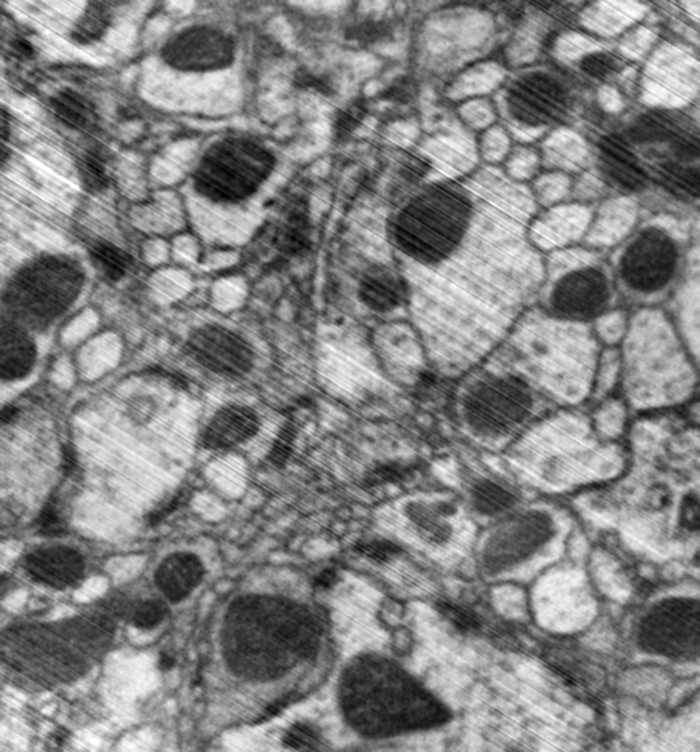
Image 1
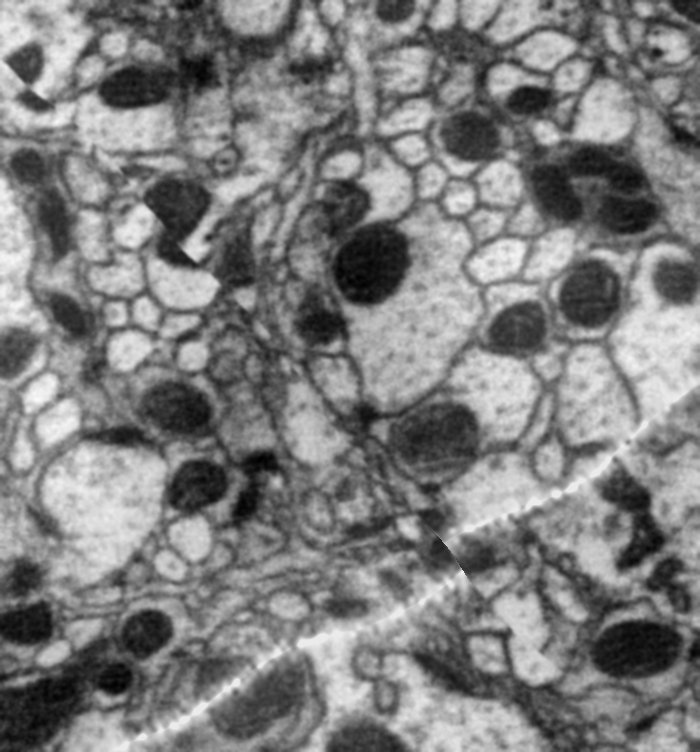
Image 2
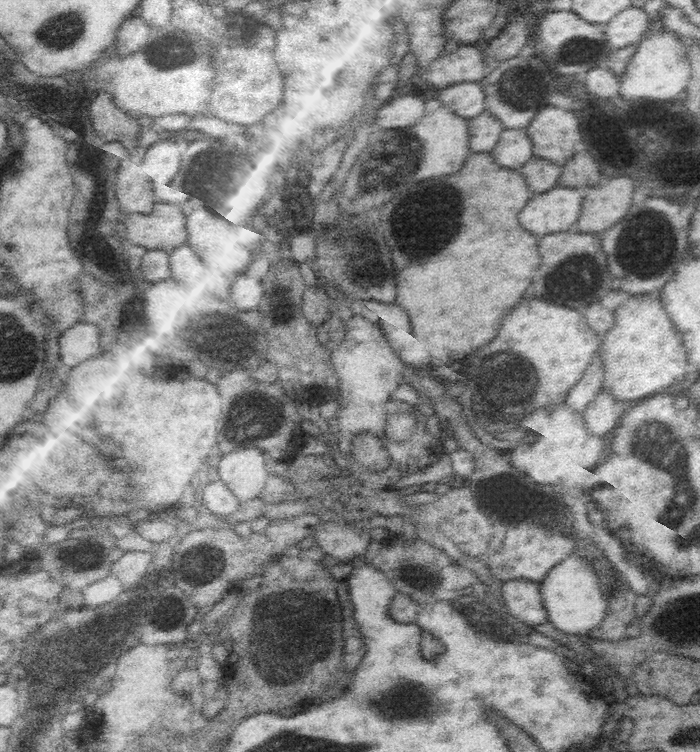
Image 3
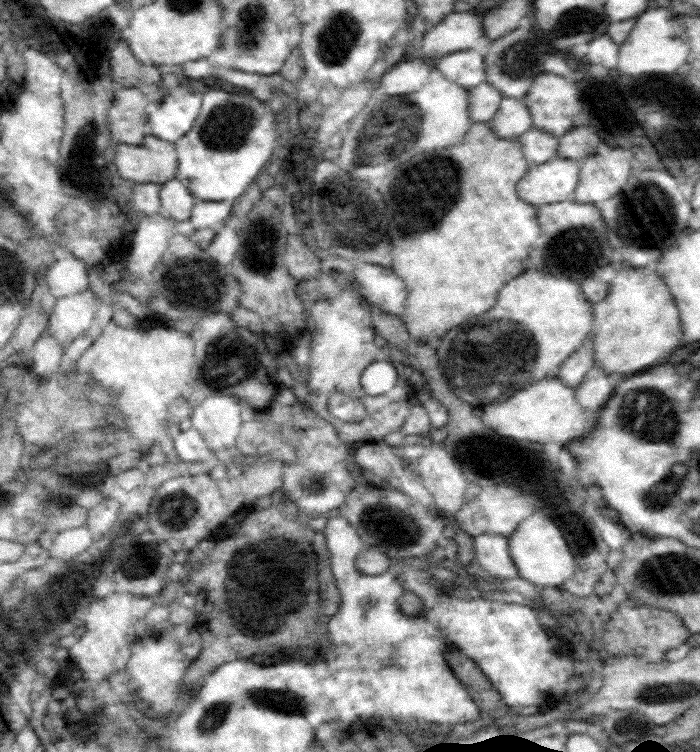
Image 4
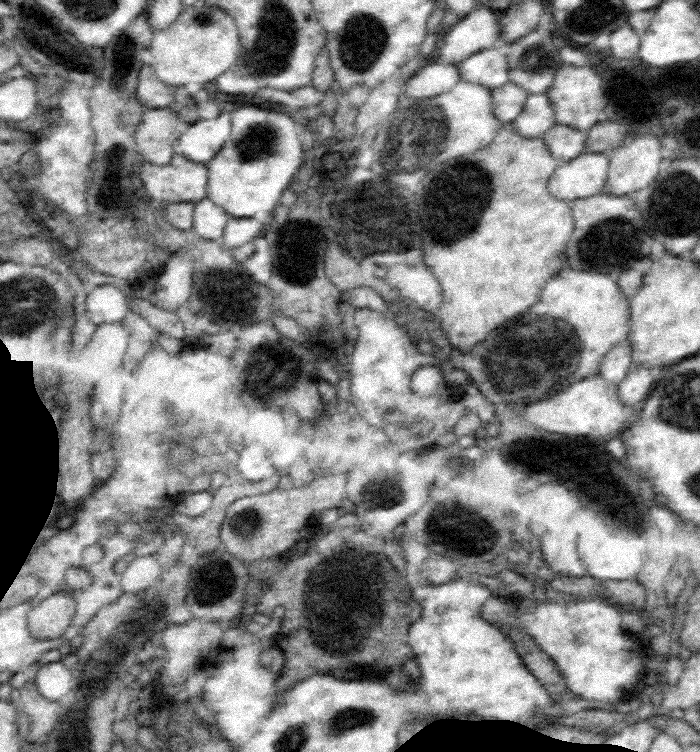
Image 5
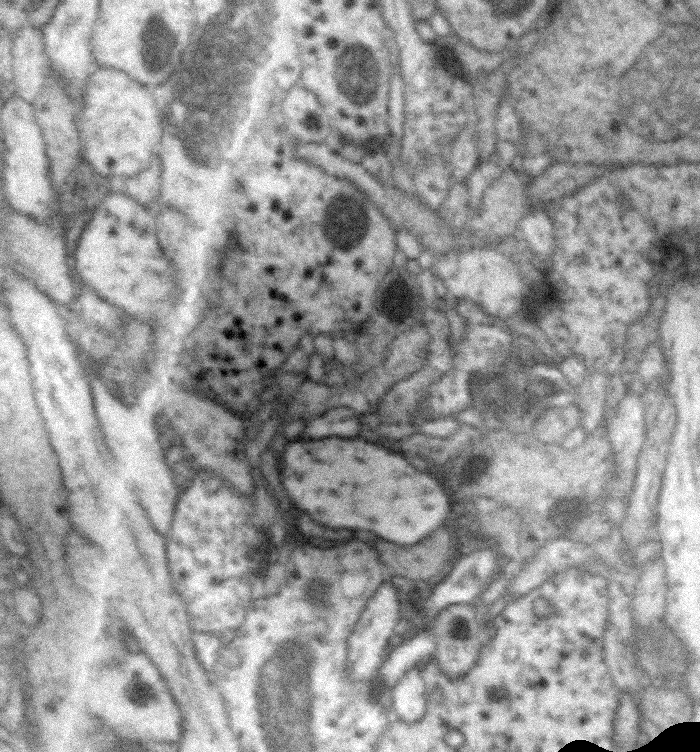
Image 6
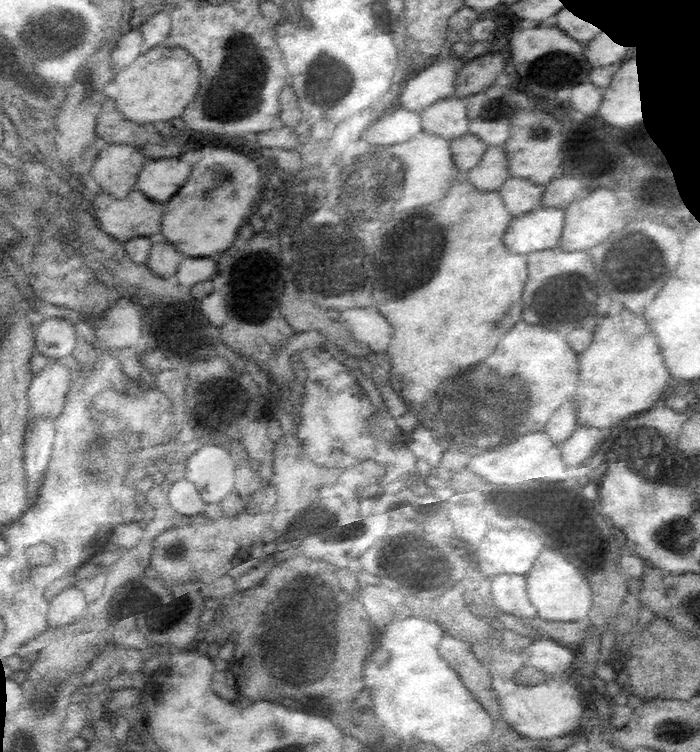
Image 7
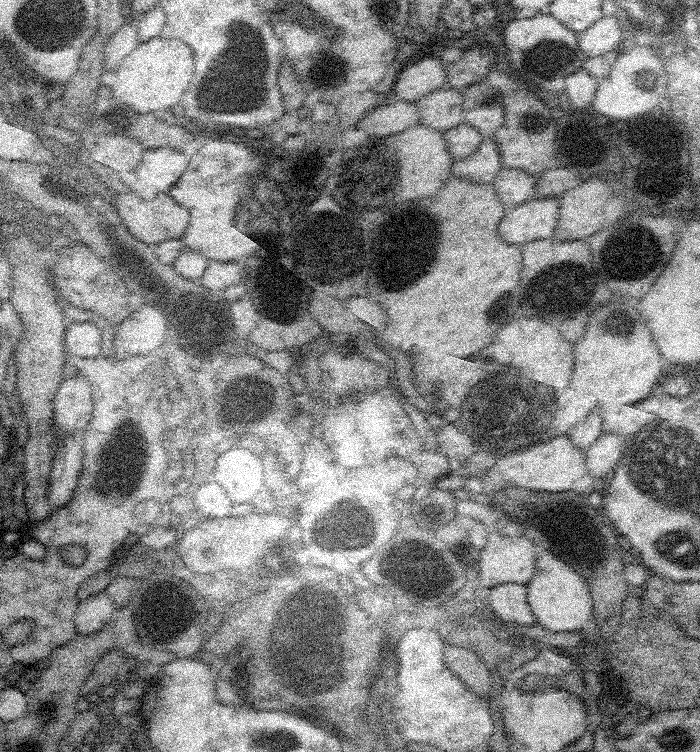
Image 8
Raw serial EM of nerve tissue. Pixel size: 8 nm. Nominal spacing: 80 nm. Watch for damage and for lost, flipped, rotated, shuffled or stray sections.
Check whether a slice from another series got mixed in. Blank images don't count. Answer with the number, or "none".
6

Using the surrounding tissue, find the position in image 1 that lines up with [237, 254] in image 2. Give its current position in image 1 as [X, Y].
[297, 217]

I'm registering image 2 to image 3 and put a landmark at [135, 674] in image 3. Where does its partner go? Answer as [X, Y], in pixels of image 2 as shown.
[85, 740]

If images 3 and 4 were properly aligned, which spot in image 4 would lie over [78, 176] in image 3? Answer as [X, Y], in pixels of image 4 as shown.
[72, 107]

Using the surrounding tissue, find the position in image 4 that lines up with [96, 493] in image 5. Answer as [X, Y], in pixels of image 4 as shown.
[30, 463]

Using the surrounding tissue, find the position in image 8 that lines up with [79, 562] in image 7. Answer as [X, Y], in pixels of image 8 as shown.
[108, 565]

